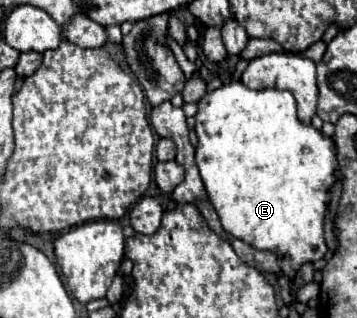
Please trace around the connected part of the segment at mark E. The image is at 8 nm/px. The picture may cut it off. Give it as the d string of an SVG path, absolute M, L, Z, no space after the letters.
M232 81L216 91L206 93L200 99L200 107L196 113L196 135L198 135L198 147L196 147L196 163L200 169L200 177L204 181L204 187L208 191L208 197L220 217L220 223L224 227L224 231L232 233L234 237L242 239L244 243L248 243L254 249L262 249L262 251L276 251L278 255L282 255L280 265L286 273L286 277L290 281L294 281L296 271L302 267L302 263L306 261L316 261L322 259L324 253L328 251L326 241L324 241L324 213L330 201L330 187L336 181L336 169L338 169L338 159L336 159L336 147L334 141L324 137L318 129L314 129L312 125L304 125L298 117L296 117L296 101L292 97L290 91L280 91L280 89L264 89L264 91L254 91L248 89L242 81Z

